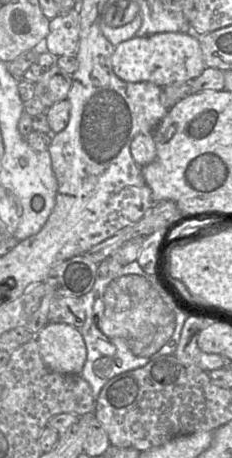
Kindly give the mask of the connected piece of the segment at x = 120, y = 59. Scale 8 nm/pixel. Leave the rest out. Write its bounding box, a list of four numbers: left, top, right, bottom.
[112,33,207,88]

